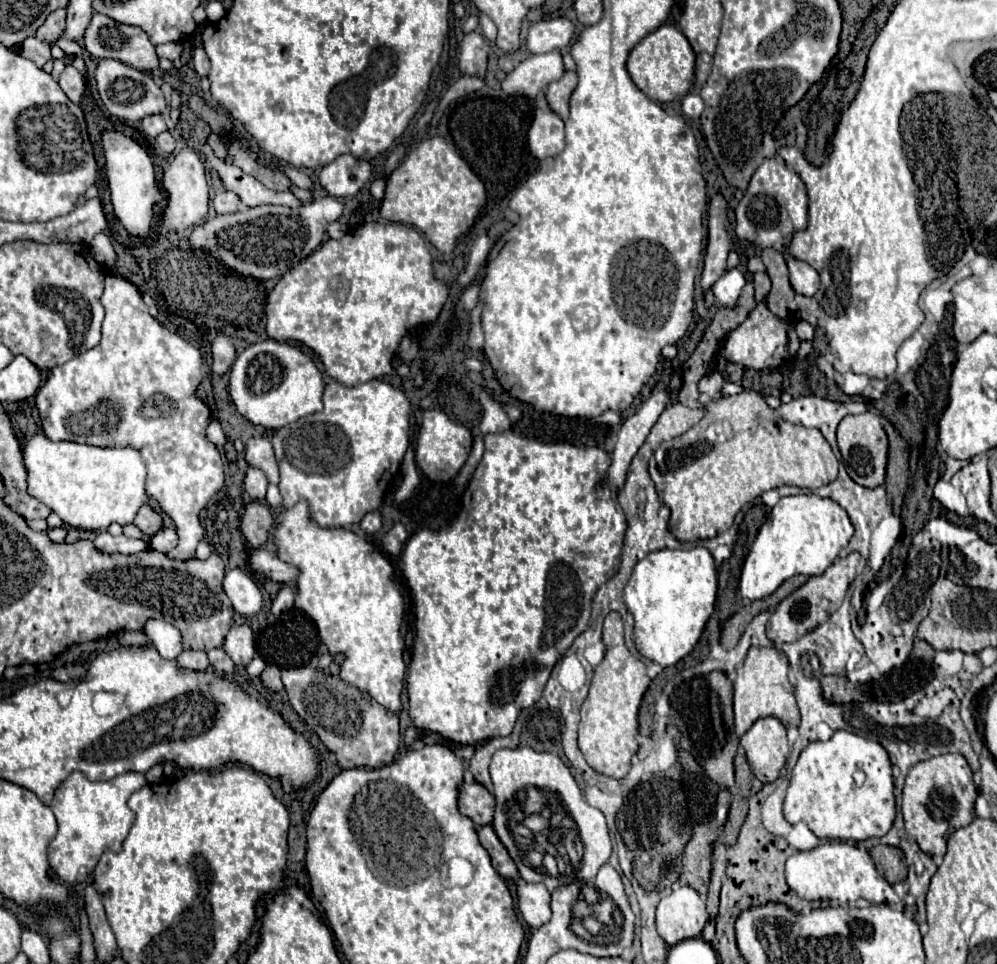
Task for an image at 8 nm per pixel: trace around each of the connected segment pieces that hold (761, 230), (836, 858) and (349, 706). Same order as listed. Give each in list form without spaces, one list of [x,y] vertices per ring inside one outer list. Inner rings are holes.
[[[768,158],[754,172],[744,198],[736,206],[736,236],[748,240],[760,248],[774,246],[784,250],[794,232],[806,228],[808,222],[808,198],[806,186],[800,176],[786,166],[780,158]]]
[[[824,842],[808,852],[796,852],[786,862],[786,882],[804,900],[836,900],[838,904],[864,898],[874,904],[898,904],[894,888],[880,876],[864,848],[846,842]]]
[[[308,666],[282,670],[282,682],[296,714],[318,734],[326,748],[334,752],[336,762],[342,768],[380,768],[394,760],[400,744],[398,716],[386,714],[386,710],[366,692]]]

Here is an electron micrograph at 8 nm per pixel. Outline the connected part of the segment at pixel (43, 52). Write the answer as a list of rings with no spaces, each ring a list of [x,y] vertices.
[[[30,36],[22,42],[22,52],[20,54],[24,58],[30,58],[38,68],[42,68],[46,64],[46,60],[50,58],[50,48],[52,48],[52,44],[36,40],[34,36]]]

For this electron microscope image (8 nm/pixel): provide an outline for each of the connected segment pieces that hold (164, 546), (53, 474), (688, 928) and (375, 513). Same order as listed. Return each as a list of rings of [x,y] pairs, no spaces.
[[[162,528],[160,532],[156,532],[150,538],[150,548],[158,550],[158,552],[164,552],[164,554],[170,552],[176,544],[178,544],[178,536],[176,536],[174,528]]]
[[[36,434],[24,448],[24,466],[28,470],[28,492],[50,506],[64,520],[64,524],[72,528],[108,530],[112,522],[118,522],[120,526],[130,524],[136,518],[136,512],[150,500],[144,488],[146,464],[136,448],[100,448],[76,442],[50,442],[46,436]]]
[[[680,886],[664,896],[656,906],[656,928],[666,944],[674,946],[680,940],[696,938],[708,922],[708,912],[698,892],[690,886]]]
[[[372,510],[368,514],[364,514],[362,522],[360,522],[360,528],[366,532],[366,534],[374,534],[382,528],[382,512],[380,510]]]

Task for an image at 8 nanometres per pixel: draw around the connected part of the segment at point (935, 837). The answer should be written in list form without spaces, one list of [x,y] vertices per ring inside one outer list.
[[[942,754],[918,762],[904,784],[902,814],[906,822],[906,832],[914,836],[920,850],[940,860],[946,852],[946,840],[950,834],[974,820],[974,800],[978,790],[972,782],[972,770],[960,754]]]

